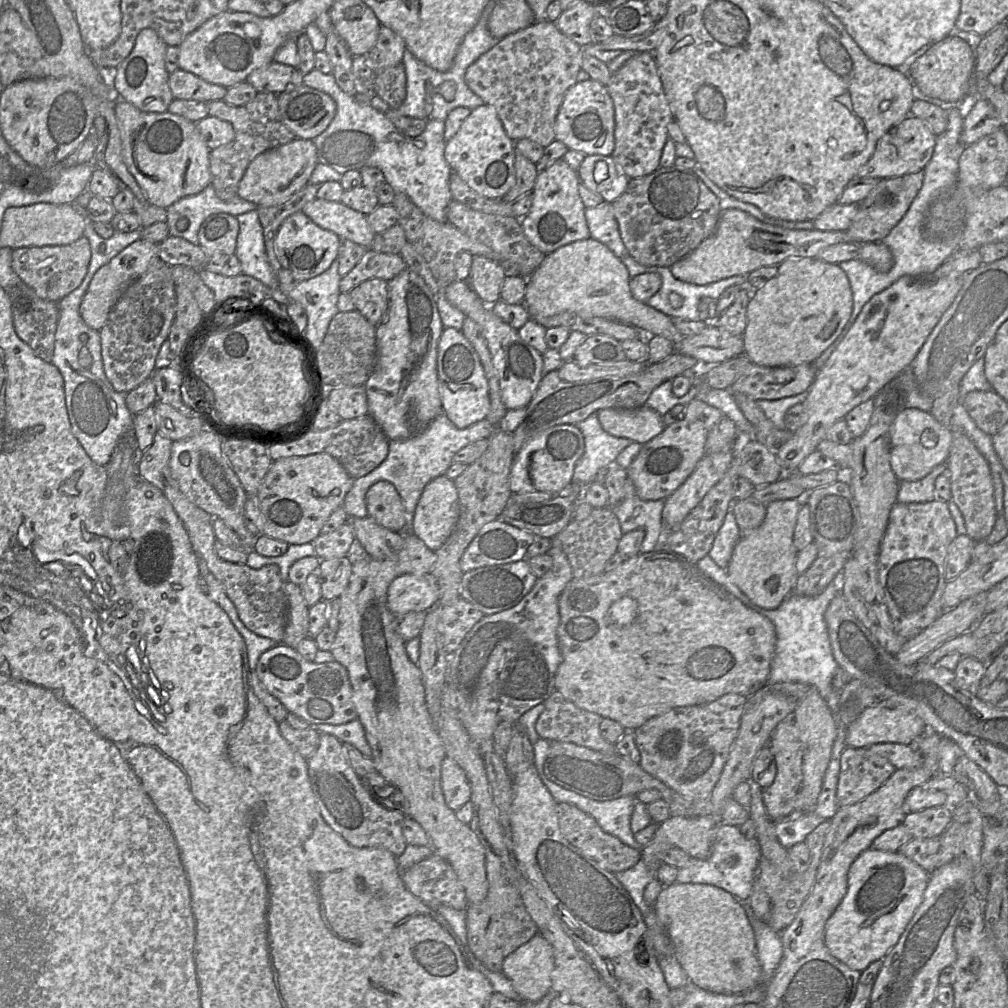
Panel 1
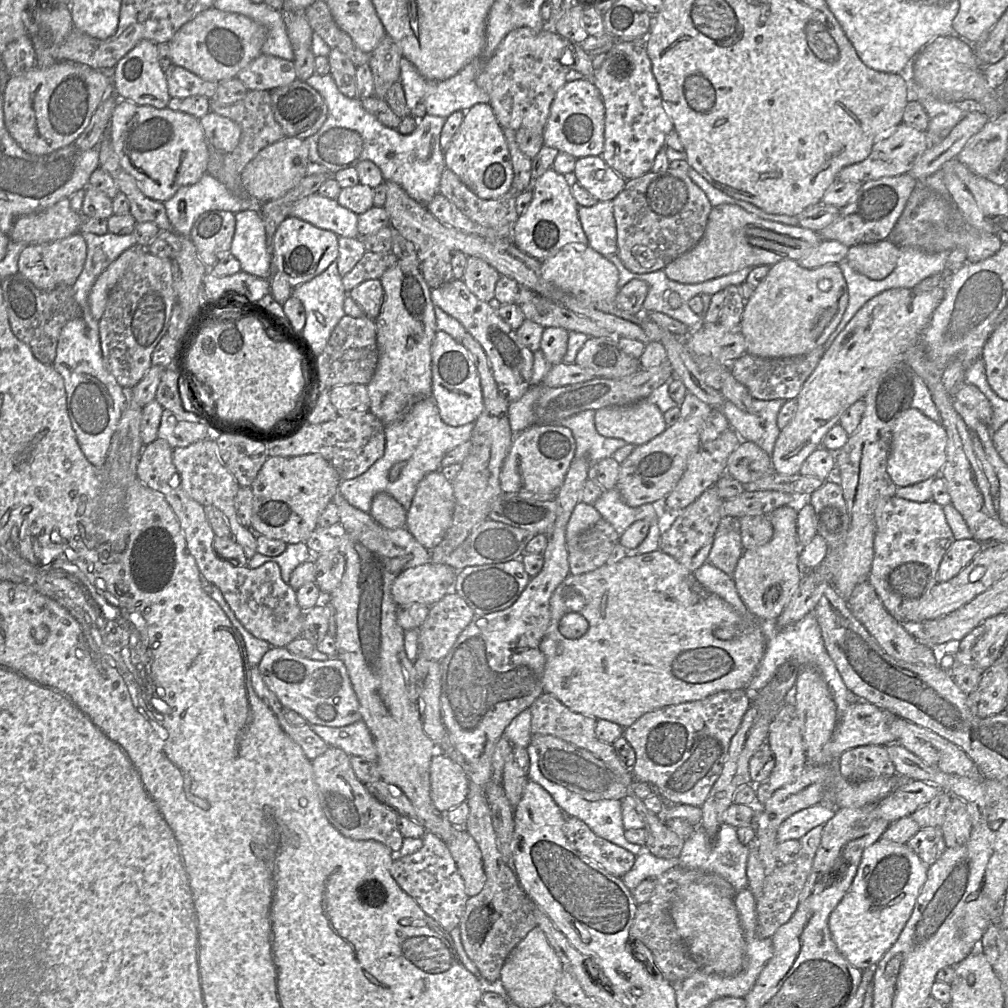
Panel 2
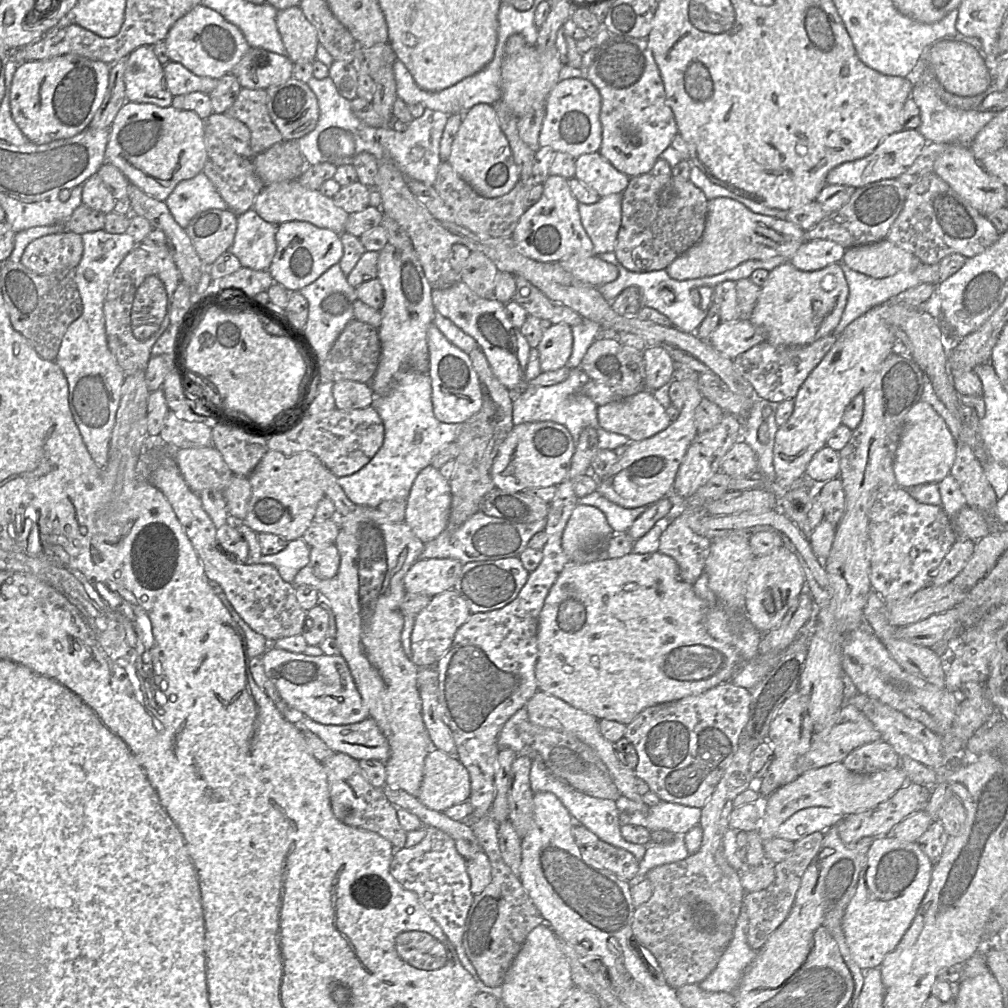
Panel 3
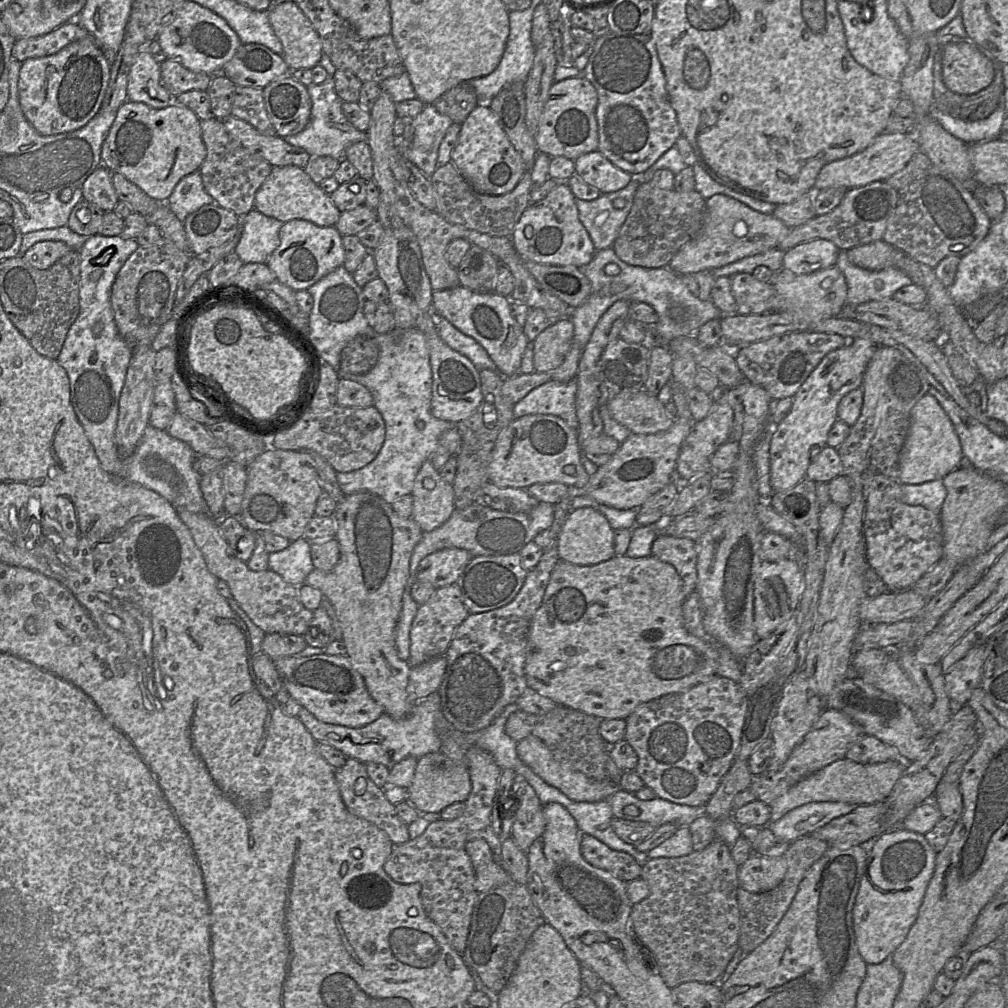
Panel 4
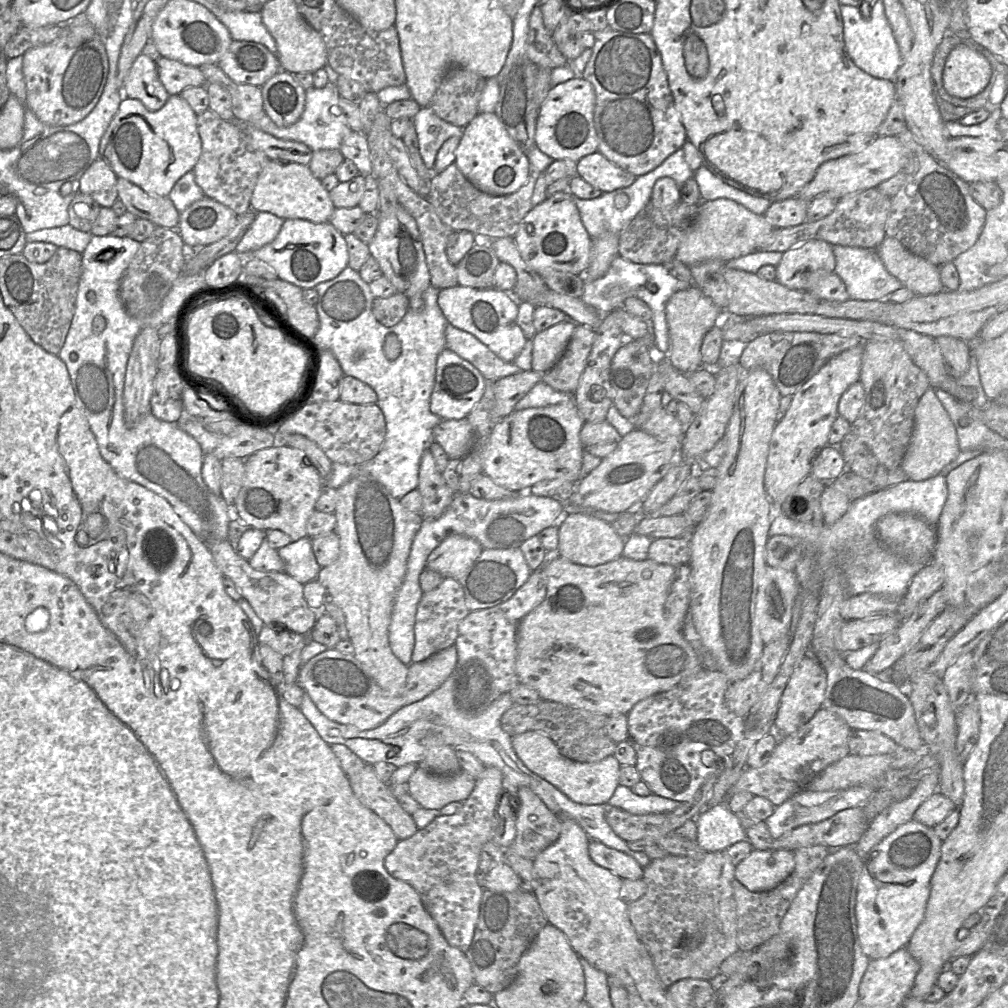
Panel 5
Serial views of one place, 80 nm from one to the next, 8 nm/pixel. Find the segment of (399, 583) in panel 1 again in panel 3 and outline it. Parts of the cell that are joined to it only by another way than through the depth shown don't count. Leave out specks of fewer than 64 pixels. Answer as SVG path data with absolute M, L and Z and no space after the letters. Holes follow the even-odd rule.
M452 558L417 560L404 577L405 590L434 597L453 589L463 565Z

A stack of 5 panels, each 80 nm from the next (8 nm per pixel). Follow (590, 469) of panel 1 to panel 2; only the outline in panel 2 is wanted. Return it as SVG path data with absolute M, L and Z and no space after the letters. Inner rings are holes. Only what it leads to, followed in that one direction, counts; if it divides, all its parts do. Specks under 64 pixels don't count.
M585 410L555 422L572 431L576 442L575 458L585 457L592 464L612 457L616 450L627 442L620 438L605 437L595 426L595 410Z

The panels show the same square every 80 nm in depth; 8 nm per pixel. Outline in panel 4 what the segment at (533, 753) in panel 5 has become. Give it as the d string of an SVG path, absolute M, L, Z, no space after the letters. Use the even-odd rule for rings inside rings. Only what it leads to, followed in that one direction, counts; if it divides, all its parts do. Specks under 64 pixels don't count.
M528 736L517 742L516 751L520 760L547 784L559 789L568 798L576 802L598 802L609 798L620 789L609 777L604 780L594 780L581 772L570 770L559 763L547 746L537 737Z

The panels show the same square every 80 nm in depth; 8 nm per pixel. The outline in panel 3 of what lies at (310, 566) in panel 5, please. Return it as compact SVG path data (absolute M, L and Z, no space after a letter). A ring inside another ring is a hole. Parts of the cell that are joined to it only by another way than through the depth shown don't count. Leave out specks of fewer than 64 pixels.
M302 539L288 542L285 549L272 555L262 555L259 563L273 565L280 577L287 583L293 584L296 574L309 565L311 548Z

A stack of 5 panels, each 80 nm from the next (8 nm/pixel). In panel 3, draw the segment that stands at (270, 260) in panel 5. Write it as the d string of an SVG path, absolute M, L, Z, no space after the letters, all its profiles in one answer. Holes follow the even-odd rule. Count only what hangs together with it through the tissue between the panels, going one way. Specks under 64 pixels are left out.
M289 221L277 226L276 252L268 269L275 283L289 292L299 292L317 280L343 256L340 234L305 221Z

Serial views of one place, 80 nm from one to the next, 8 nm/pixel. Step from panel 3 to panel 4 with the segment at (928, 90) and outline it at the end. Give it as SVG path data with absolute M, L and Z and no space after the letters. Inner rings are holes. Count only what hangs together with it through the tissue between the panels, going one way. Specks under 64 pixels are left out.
M999 106L988 117L971 121L953 117L933 107L930 115L949 134L967 145L972 145L986 140L998 139L1006 112L1002 106Z

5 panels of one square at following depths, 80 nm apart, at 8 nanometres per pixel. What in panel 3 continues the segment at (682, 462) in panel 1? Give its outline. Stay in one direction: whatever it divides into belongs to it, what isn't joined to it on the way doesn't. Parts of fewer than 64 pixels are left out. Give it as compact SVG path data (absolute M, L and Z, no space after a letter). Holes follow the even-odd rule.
M676 363L673 372L673 379L677 379L685 388L686 398L684 405L680 411L678 418L664 430L657 434L640 440L629 442L627 450L618 458L618 461L612 466L609 473L598 480L596 491L611 502L624 508L635 508L643 505L651 505L664 496L669 496L673 487L676 473L685 456L688 447L698 434L695 422L695 410L702 400L702 395L699 390L699 373L692 370L688 366Z

